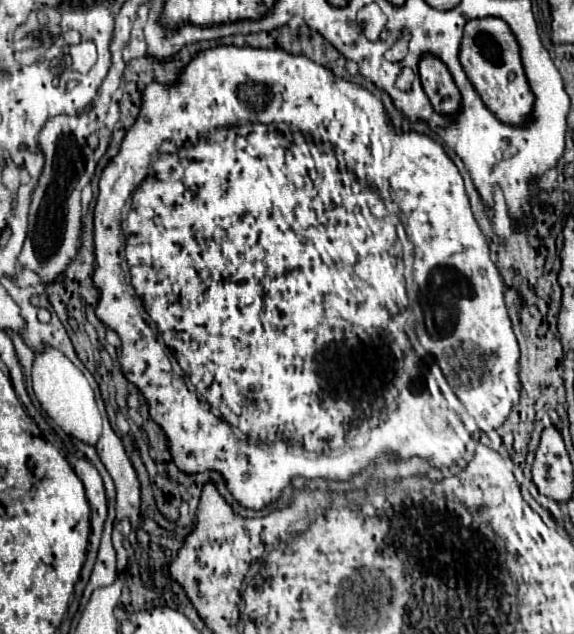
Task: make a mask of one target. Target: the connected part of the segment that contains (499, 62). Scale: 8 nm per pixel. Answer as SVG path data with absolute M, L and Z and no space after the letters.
M483 17L467 21L459 59L469 81L481 95L483 103L497 115L497 119L509 125L519 125L527 121L527 115L531 113L533 95L519 59L519 45L503 19Z

